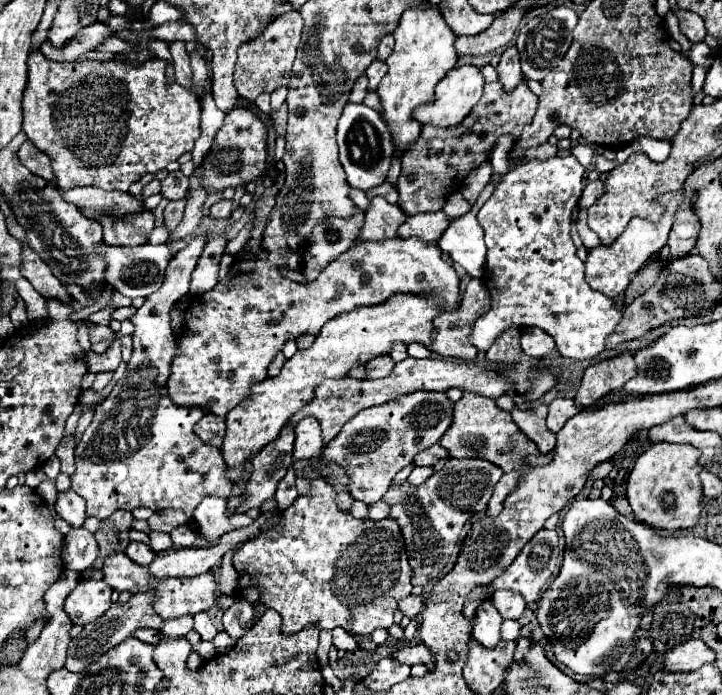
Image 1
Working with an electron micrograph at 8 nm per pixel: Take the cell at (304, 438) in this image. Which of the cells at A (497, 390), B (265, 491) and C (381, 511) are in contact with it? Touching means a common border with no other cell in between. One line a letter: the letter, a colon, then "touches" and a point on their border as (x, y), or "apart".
A: touches (319, 425)
B: touches (293, 445)
C: apart

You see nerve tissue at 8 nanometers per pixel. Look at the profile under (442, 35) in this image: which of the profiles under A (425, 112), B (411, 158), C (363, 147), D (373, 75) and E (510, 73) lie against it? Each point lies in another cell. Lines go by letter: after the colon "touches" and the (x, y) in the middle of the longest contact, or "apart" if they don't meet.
A: touches (430, 101)
B: touches (415, 140)
C: touches (389, 131)
D: touches (383, 76)
E: apart

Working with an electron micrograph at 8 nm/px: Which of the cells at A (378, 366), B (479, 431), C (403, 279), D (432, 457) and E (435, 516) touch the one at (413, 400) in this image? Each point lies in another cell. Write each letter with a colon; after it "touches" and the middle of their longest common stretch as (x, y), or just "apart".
A: apart
B: touches (450, 425)
C: apart
D: touches (423, 450)
E: touches (385, 492)

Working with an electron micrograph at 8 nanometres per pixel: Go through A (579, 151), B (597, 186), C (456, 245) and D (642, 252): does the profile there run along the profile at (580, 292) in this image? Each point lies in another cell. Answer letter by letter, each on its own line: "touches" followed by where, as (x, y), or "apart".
A: touches (578, 161)
B: touches (581, 193)
C: touches (483, 240)
D: touches (592, 288)

